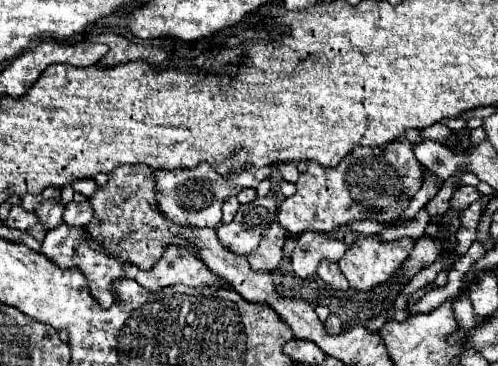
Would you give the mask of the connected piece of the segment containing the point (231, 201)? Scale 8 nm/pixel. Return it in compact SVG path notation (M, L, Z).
M229 197L229 199L223 203L223 223L233 221L233 217L235 217L235 213L237 213L239 205L241 205L241 203L237 201L237 197Z

